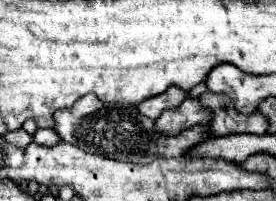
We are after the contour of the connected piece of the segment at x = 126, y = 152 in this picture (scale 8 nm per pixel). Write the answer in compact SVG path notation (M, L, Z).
M86 94L84 98L76 100L72 108L58 110L54 114L56 132L64 142L72 142L94 154L104 154L106 158L120 160L120 162L134 162L134 164L148 164L152 158L176 158L188 154L192 146L208 140L210 134L202 126L194 126L184 130L178 136L164 136L156 134L154 122L138 112L136 106L116 106L104 104L94 94Z

